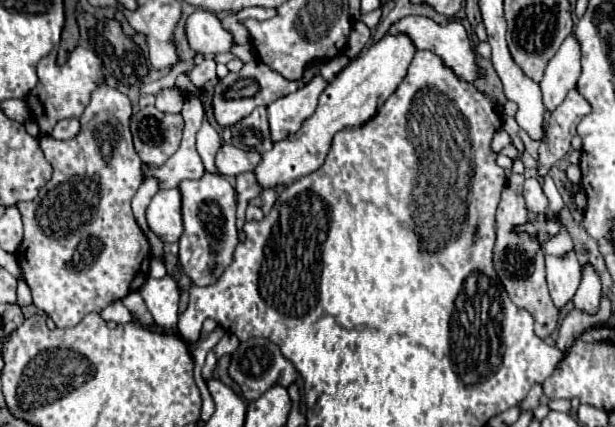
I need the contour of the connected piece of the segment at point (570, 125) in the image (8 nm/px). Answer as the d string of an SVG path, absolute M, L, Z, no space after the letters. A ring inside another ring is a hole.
M577 88L569 90L567 98L551 112L545 138L539 146L539 162L537 162L537 174L545 176L549 168L565 158L565 154L571 150L571 140L577 134L577 124L581 118L585 118L591 112L591 104L577 92Z

